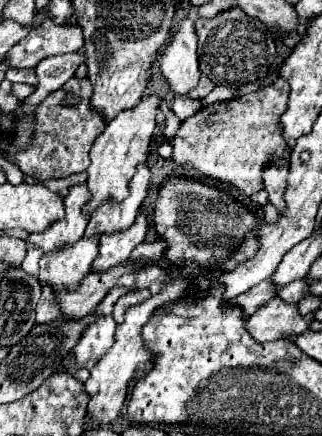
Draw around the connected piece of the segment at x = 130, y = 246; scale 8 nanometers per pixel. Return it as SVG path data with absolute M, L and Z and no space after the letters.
M142 206L136 216L136 224L124 232L112 232L112 236L100 236L100 252L94 260L94 272L104 272L116 264L122 264L130 258L130 252L144 242L148 234L148 212Z

